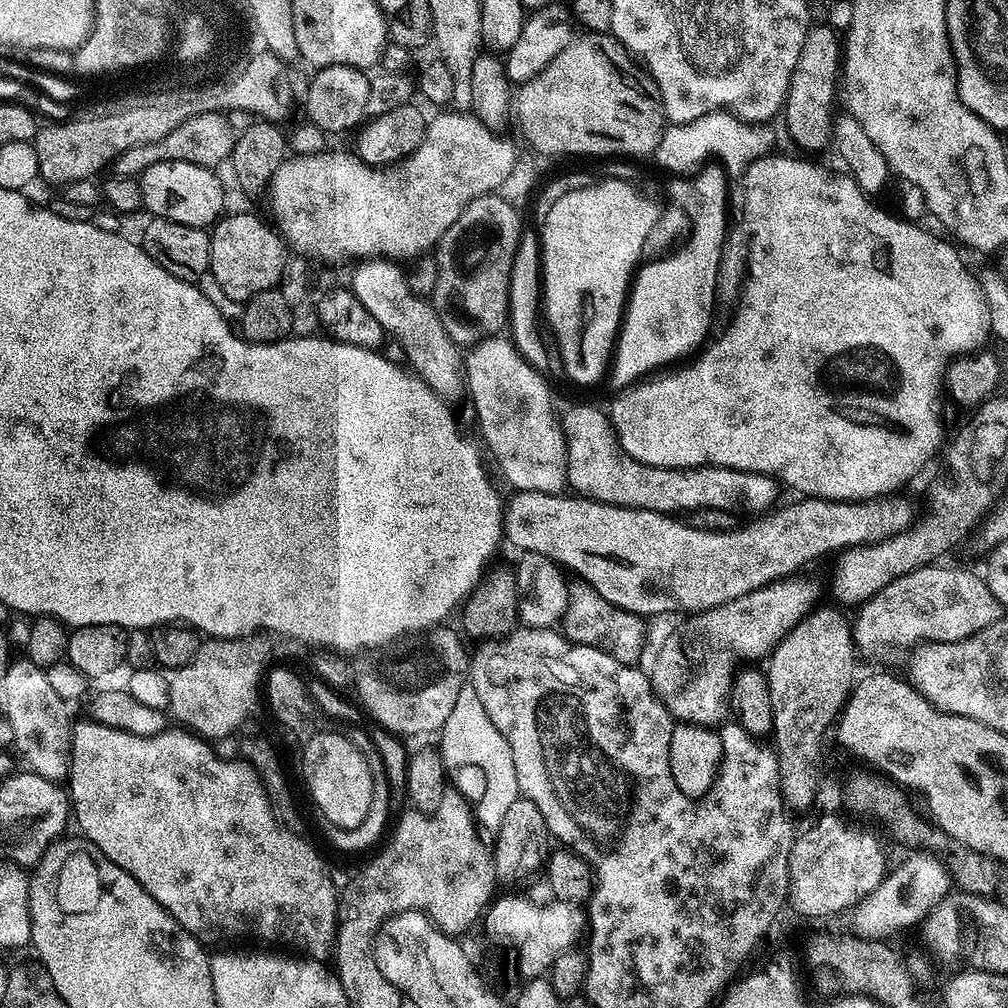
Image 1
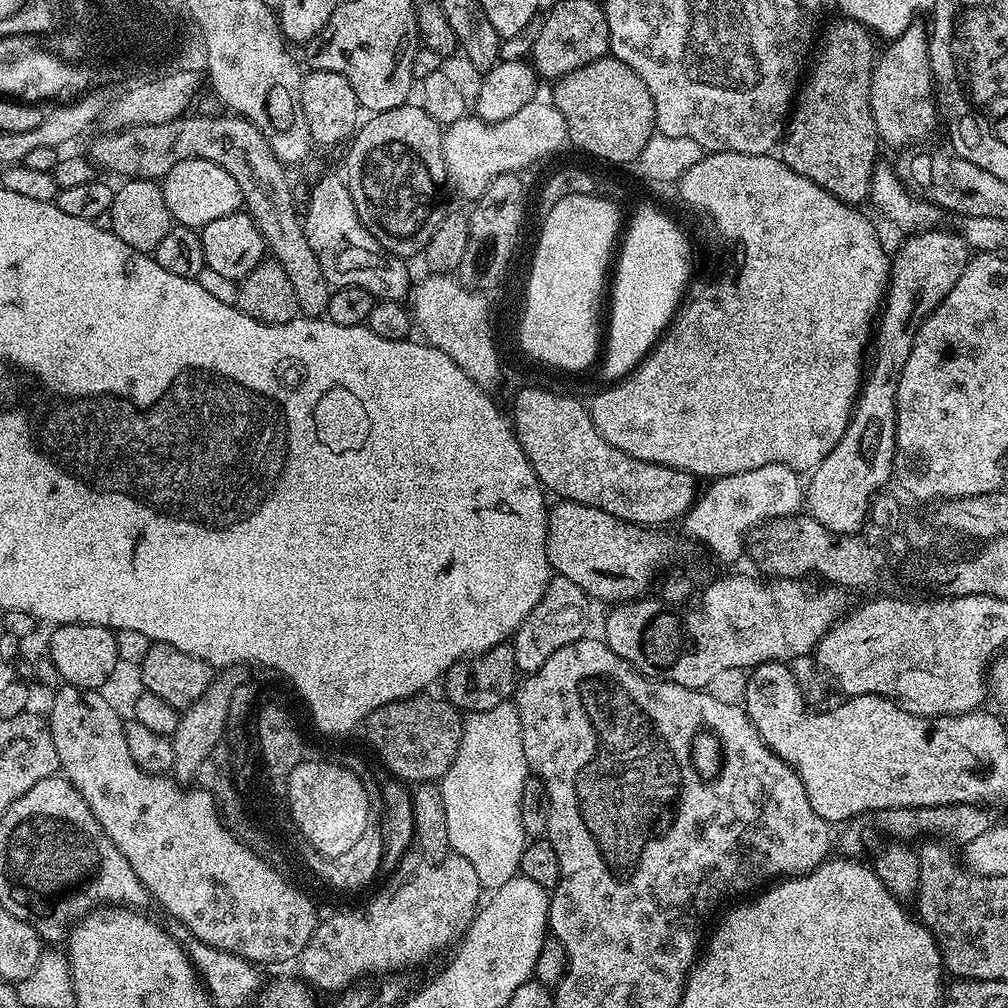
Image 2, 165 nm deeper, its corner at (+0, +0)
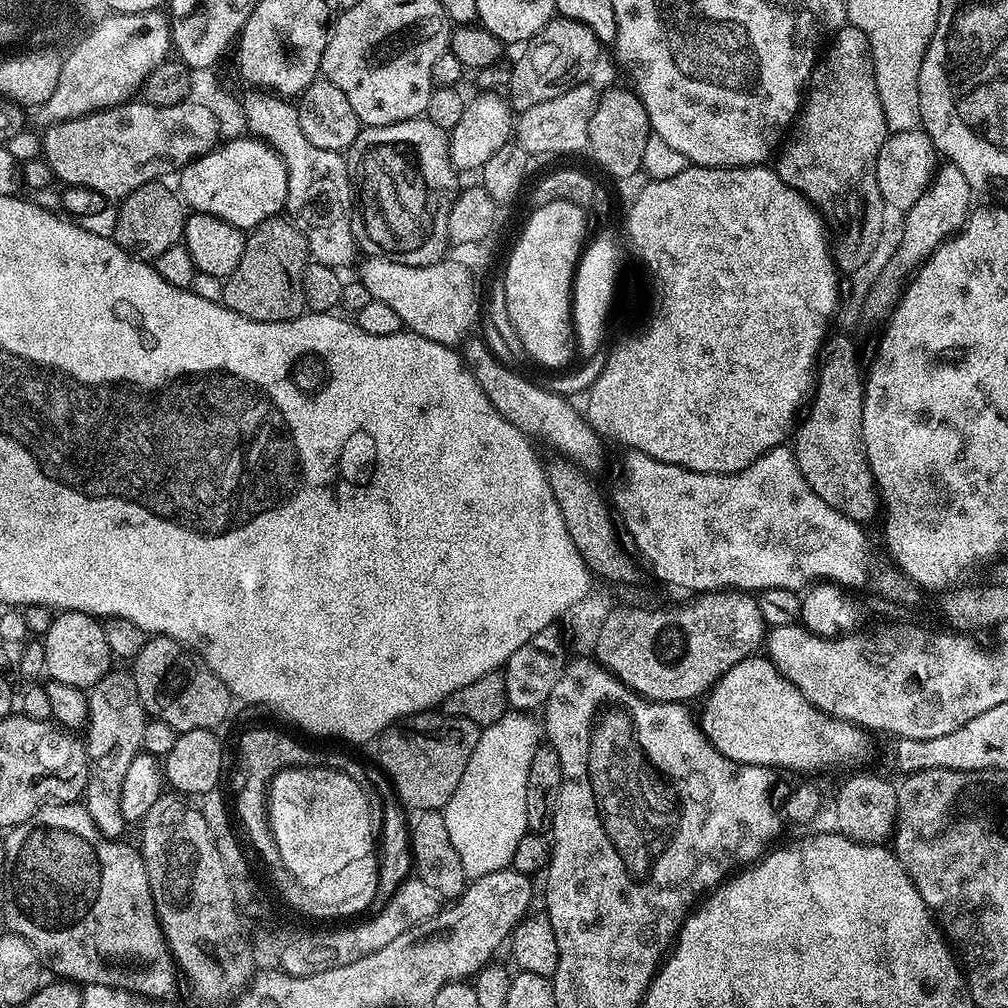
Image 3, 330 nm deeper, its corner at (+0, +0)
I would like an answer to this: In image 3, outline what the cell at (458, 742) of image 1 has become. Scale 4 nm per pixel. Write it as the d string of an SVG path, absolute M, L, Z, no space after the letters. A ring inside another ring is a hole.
M509 710L498 721L481 729L476 748L467 760L460 784L443 809L450 840L460 856L467 879L484 877L486 874L509 867L521 838L527 835L526 782L529 780L530 763L540 748L540 726L537 719L535 722L532 717L534 716L527 711Z

